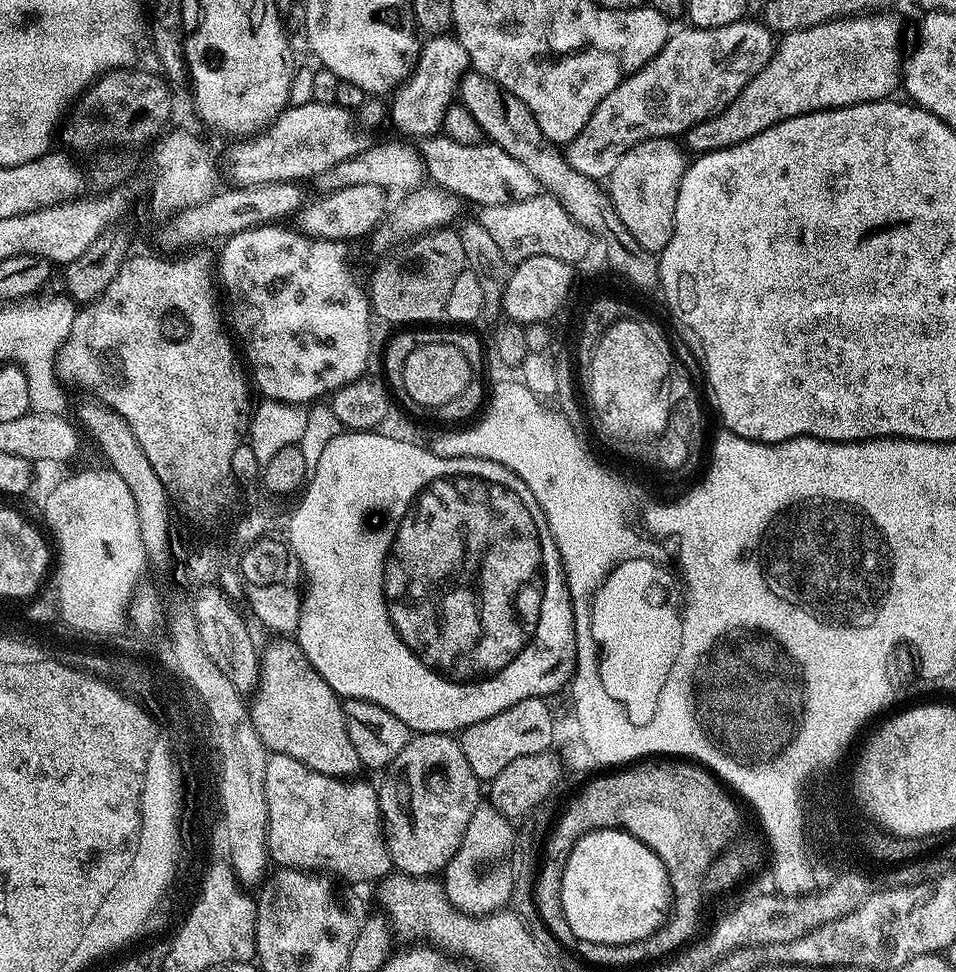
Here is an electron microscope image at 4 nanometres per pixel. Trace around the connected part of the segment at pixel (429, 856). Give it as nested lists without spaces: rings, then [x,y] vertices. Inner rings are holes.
[[[442,732],[413,735],[402,754],[398,754],[398,758],[394,758],[394,762],[388,765],[383,773],[384,781],[378,784],[384,840],[388,843],[392,867],[397,873],[421,878],[432,878],[443,873],[462,842],[462,834],[466,834],[470,818],[474,818],[474,810],[482,803],[481,777],[478,772],[476,777],[463,746],[456,739],[455,735]]]

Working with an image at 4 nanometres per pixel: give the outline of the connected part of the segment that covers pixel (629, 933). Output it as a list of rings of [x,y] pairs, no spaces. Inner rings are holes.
[[[618,828],[587,832],[570,850],[558,876],[561,908],[576,940],[629,944],[645,940],[670,911],[668,874],[646,845]]]

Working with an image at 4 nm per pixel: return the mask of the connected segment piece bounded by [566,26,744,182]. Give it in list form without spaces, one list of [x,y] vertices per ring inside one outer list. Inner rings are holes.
[[[684,26],[681,32],[673,31],[666,46],[645,68],[630,74],[598,102],[590,122],[566,146],[568,165],[586,178],[604,182],[626,150],[644,140],[679,137],[698,122],[718,115],[744,88],[742,78],[722,78],[728,72],[714,72],[712,58],[706,28]]]

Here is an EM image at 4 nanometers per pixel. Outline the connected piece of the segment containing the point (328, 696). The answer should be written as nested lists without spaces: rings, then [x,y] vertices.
[[[276,638],[268,649],[263,649],[260,661],[260,683],[258,690],[260,699],[251,705],[252,721],[262,738],[264,747],[269,753],[278,756],[289,756],[302,762],[310,770],[318,774],[337,778],[352,778],[362,765],[358,758],[358,750],[354,750],[354,742],[350,742],[350,734],[346,730],[344,704],[336,691],[318,674],[300,649],[300,645],[292,638]]]

